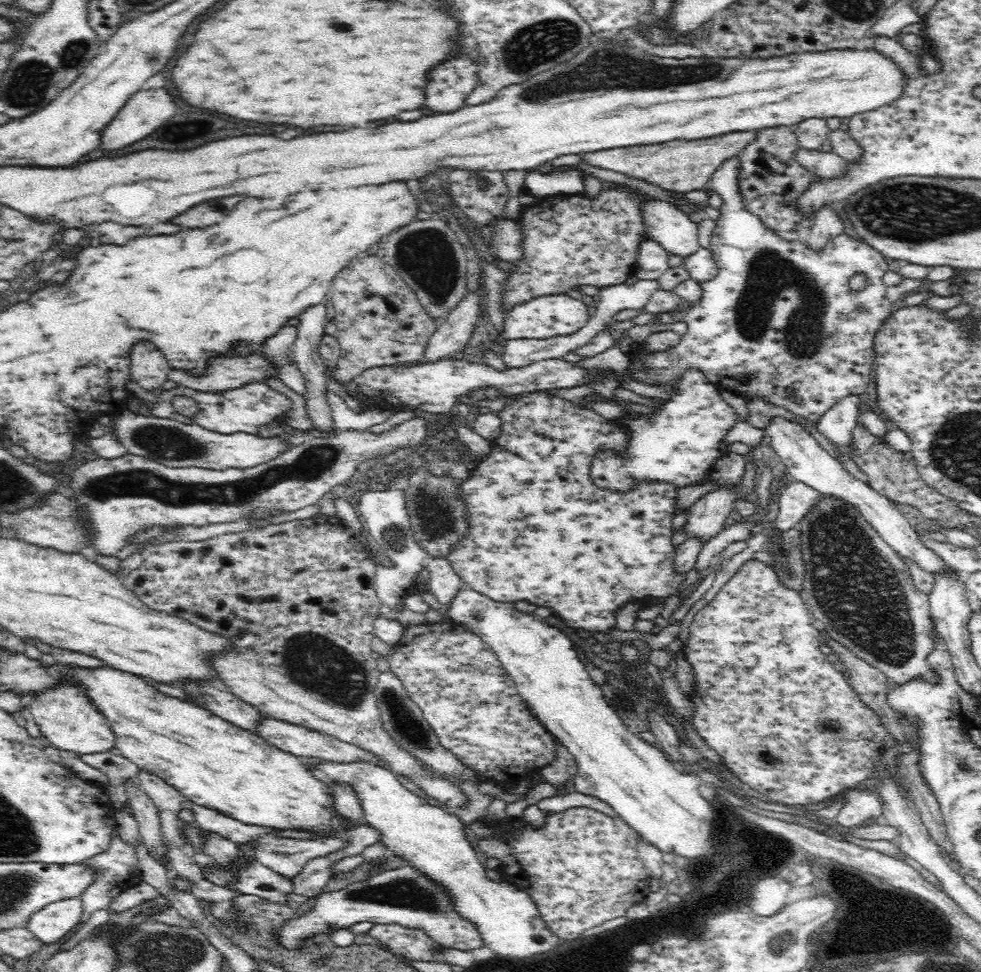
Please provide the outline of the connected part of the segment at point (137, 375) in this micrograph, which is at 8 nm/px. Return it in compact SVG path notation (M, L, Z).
M138 340L132 344L128 352L128 368L132 378L144 389L153 389L155 392L164 390L160 382L166 382L166 368L168 362L162 352L152 344Z

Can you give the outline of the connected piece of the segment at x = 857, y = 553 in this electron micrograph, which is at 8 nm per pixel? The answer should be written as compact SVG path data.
M820 492L812 510L806 512L804 518L796 524L786 532L800 532L802 588L799 596L816 623L822 624L828 636L843 644L863 661L879 668L886 675L890 688L907 685L912 681L938 684L941 676L930 661L938 637L929 615L927 594L920 593L914 587L908 564L878 534L859 508L841 496Z

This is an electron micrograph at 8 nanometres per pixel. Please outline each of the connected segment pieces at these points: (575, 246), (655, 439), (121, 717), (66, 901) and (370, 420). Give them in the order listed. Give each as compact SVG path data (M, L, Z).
M618 189L600 191L593 199L578 195L541 197L538 202L520 214L519 220L523 226L522 248L525 252L522 259L515 261L516 268L511 277L503 284L510 291L505 294L509 300L524 300L532 294L548 294L548 292L566 292L570 288L592 290L604 284L624 282L636 273L634 265L634 248L636 234L644 230L637 205Z
M687 370L674 384L679 391L656 407L649 419L628 415L623 420L629 430L627 460L610 453L598 453L591 460L589 473L598 486L624 488L630 484L628 478L655 478L684 486L688 482L701 482L706 476L708 462L726 447L723 434L738 418L717 392L718 387L698 371Z
M110 666L95 669L76 667L69 672L83 682L88 697L108 719L114 733L113 746L118 748L118 752L139 768L164 778L188 800L220 810L222 814L238 818L240 822L272 826L276 830L298 830L310 836L338 838L354 826L336 808L328 784L313 770L306 758L284 752L254 736L254 732L238 728L232 722L226 722L190 702L166 696L132 673Z
M64 896L58 900L50 900L42 906L37 906L26 918L24 927L39 941L55 943L62 941L62 936L72 928L80 914L80 899L74 896Z
M324 386L324 397L328 405L328 415L333 426L342 428L342 430L367 430L371 426L385 422L388 419L392 409L376 411L360 411L355 413L342 400L342 396L334 394Z

